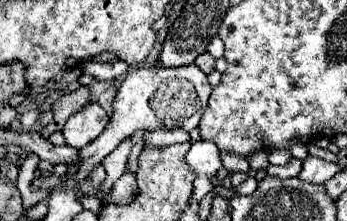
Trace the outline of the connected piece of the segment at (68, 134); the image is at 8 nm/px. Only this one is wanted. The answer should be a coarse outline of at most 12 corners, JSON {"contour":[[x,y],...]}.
{"contour":[[89,103],[63,127],[69,147],[83,149],[107,127],[109,115]]}

